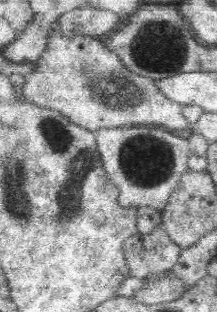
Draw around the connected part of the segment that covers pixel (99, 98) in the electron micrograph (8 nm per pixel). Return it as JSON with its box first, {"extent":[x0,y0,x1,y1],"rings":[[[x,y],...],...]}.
{"extent":[17,29,193,132],"rings":[[[57,29],[51,31],[46,51],[36,69],[25,75],[25,82],[17,93],[23,101],[53,109],[92,132],[134,126],[162,127],[167,132],[193,129],[183,116],[182,104],[162,94],[155,80],[128,70],[118,55],[106,48],[106,40],[99,37],[64,36]]]}

